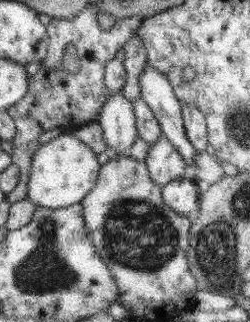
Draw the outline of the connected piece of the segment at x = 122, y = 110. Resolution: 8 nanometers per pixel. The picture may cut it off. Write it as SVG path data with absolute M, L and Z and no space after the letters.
M121 90L102 105L99 124L111 155L127 155L137 139L134 105Z

